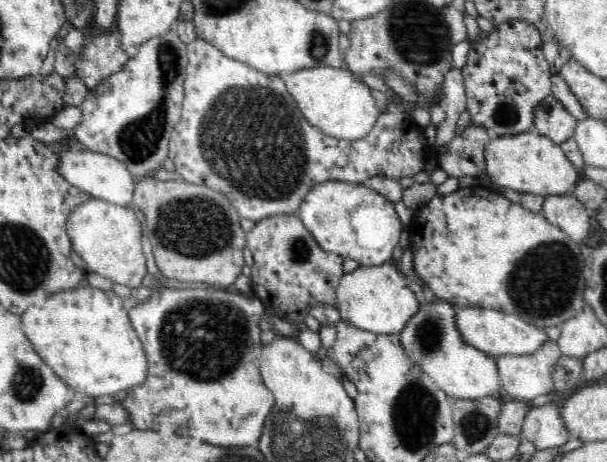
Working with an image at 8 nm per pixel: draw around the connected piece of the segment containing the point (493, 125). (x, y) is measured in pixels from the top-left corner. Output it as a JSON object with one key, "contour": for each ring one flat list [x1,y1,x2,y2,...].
{"contour":[[510,20,495,25,491,32,480,32,478,41,470,42,471,49,466,65,461,69,466,89,466,111,470,113,472,125,488,130,491,139,498,136,516,135,533,130,534,109,551,94,552,69,543,55,541,33,533,23]]}

